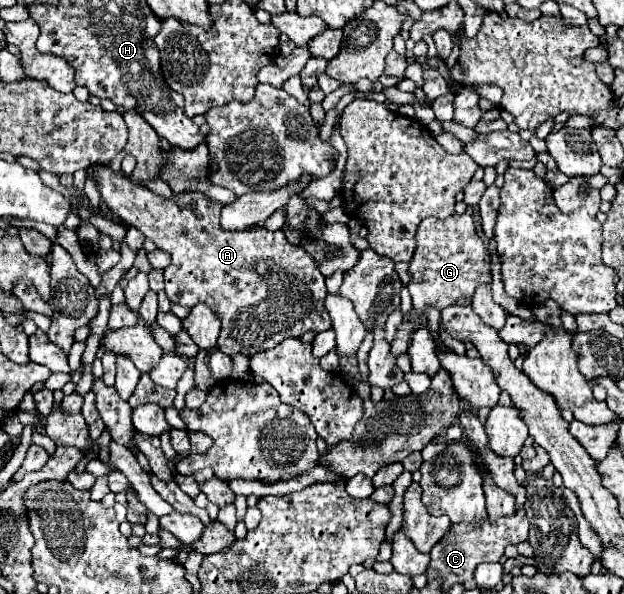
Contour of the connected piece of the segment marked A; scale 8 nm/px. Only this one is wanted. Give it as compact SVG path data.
M94 163L86 169L86 175L94 179L102 201L108 209L118 215L128 225L140 229L146 237L150 237L158 249L172 255L172 265L164 269L164 283L166 295L172 303L190 307L198 303L206 303L220 319L222 331L218 337L218 349L226 355L254 355L264 349L272 349L282 343L286 337L302 337L308 331L322 333L332 327L330 315L326 313L324 299L326 299L326 283L324 275L314 265L314 259L306 255L298 245L292 245L284 231L268 231L264 227L252 227L250 231L222 231L218 227L218 211L222 203L214 203L206 199L202 193L184 191L174 195L172 199L162 199L160 195L152 193L146 187L134 187L128 177L120 175L118 171L110 169L108 165Z

